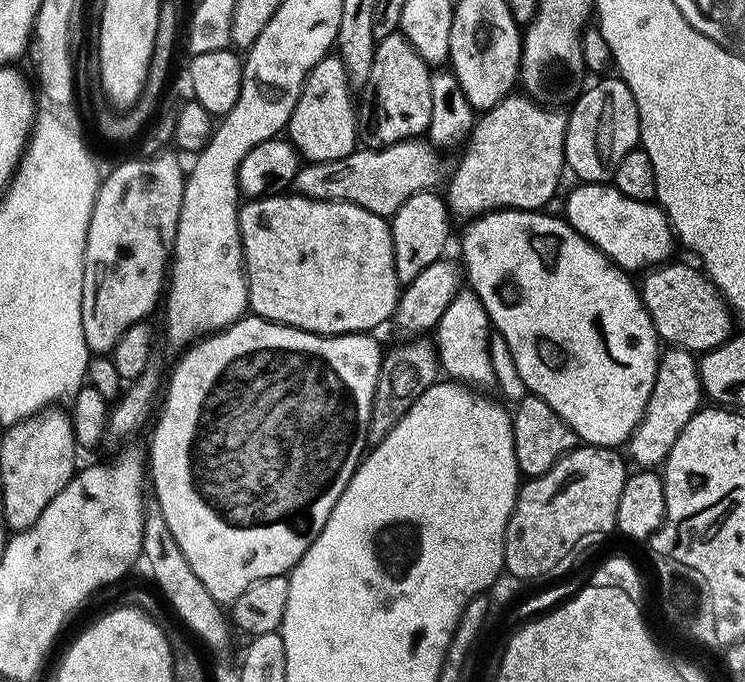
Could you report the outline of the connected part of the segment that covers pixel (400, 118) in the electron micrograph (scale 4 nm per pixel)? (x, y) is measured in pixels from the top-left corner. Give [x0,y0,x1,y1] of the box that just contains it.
[362,31,430,146]

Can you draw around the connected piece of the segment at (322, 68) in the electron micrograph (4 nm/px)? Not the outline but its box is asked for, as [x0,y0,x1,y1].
[286,55,358,163]

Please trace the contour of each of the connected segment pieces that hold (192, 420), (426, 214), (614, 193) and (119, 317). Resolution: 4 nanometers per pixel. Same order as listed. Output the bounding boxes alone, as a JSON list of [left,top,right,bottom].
[[150,314,384,606],[390,190,453,286],[563,182,673,274],[82,150,186,353]]

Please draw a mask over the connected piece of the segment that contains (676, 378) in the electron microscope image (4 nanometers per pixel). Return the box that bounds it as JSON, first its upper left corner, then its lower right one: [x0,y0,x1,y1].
[627,347,705,470]

